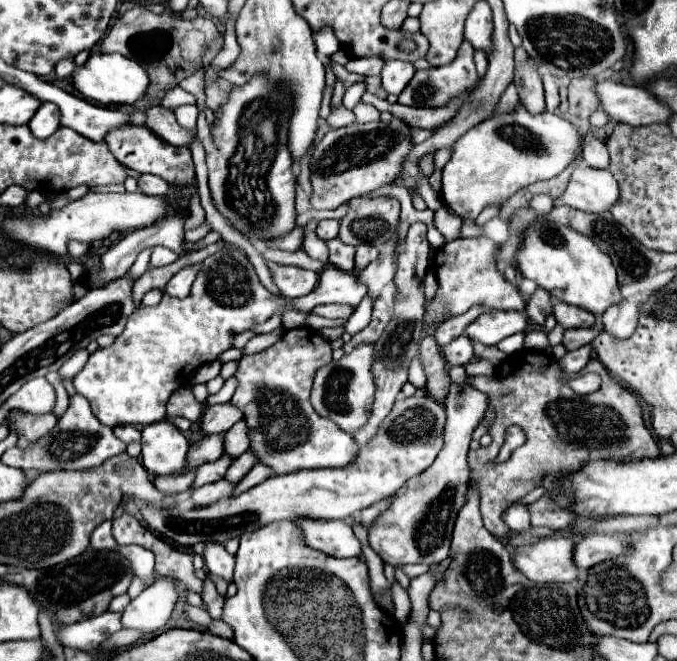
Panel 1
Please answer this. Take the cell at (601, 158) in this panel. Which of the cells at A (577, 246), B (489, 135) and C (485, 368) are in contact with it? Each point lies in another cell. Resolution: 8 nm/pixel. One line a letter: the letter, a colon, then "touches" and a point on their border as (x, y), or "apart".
A: apart
B: touches (582, 147)
C: apart

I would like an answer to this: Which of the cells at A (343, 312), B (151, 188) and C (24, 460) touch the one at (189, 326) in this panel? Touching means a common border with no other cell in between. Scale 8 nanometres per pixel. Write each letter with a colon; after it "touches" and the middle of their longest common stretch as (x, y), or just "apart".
A: touches (332, 303)
B: apart
C: touches (92, 411)

